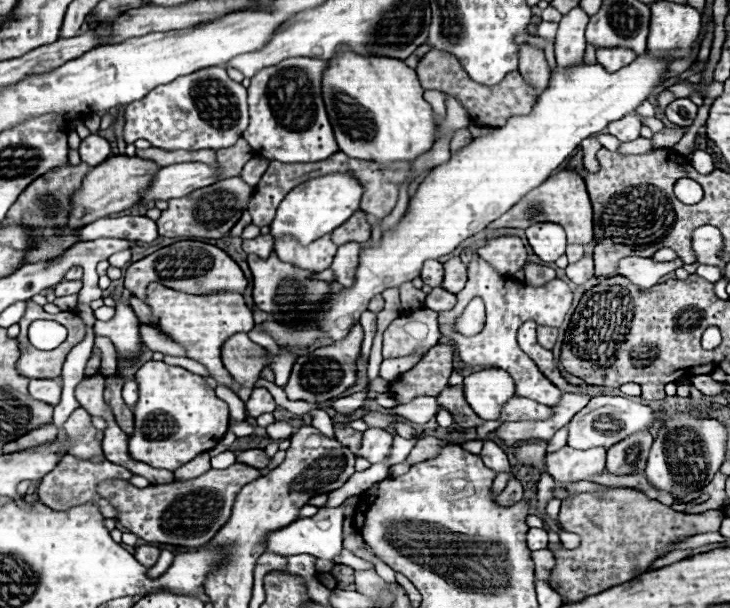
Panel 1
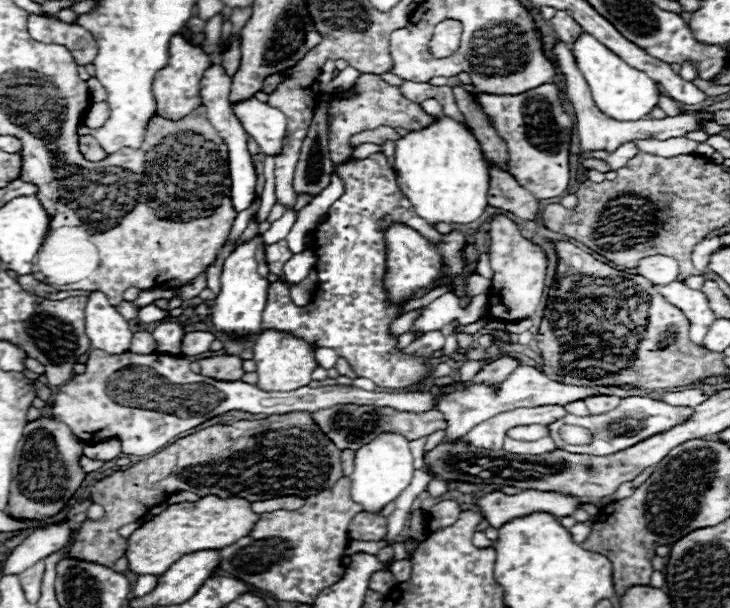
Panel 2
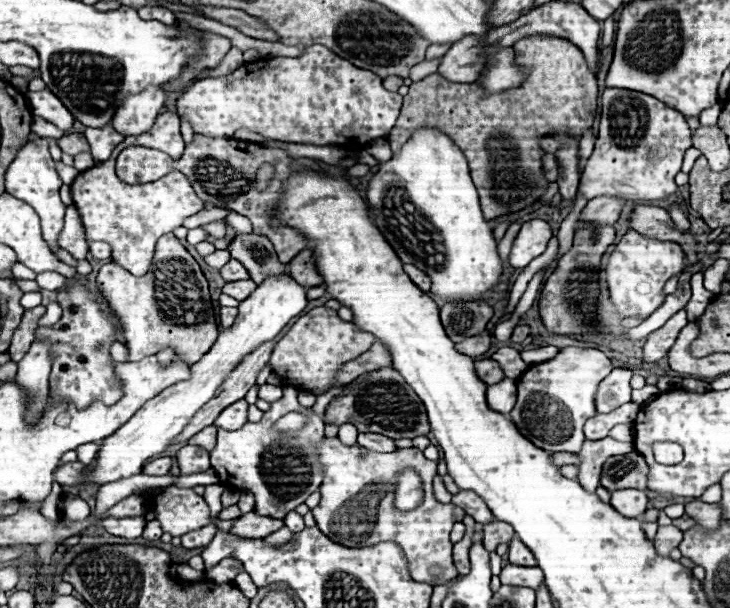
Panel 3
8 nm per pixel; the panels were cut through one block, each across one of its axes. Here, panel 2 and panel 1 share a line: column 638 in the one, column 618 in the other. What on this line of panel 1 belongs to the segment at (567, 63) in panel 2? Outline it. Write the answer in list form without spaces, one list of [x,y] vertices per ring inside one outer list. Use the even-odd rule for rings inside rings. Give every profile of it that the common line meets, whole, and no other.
[[[626,114],[618,122],[612,122],[608,126],[608,132],[616,136],[620,142],[630,142],[640,138],[640,128],[642,128],[642,122],[634,114]]]

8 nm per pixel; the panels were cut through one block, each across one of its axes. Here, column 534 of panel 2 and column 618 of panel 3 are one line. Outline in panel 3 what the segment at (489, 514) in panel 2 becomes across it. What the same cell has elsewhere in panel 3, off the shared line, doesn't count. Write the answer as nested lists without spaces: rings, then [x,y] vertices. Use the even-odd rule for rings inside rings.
[[[616,490],[610,504],[626,518],[640,518],[648,510],[648,496],[644,490]]]

